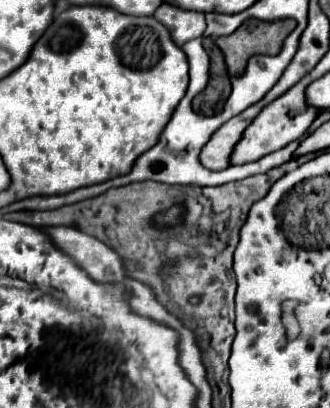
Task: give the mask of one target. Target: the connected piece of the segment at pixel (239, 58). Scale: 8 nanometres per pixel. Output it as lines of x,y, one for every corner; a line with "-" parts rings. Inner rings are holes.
287,18
281,22
261,22
249,20
231,36
221,36
217,46
225,54
225,64
233,78
239,78
245,72
247,60
257,54
257,46
271,46
273,52
273,38
275,38
275,54
279,54
283,40
295,30
295,20

